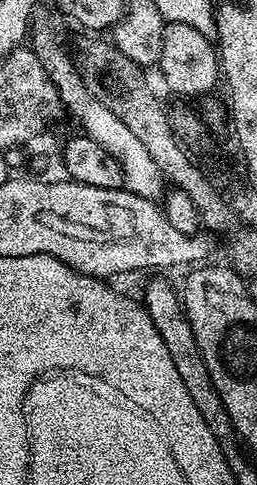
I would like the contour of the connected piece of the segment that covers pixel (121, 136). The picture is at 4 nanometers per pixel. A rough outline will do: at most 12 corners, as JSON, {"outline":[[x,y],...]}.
{"outline":[[34,25],[29,47],[86,136],[121,162],[146,200],[165,181],[141,138],[89,94],[62,34]]}

